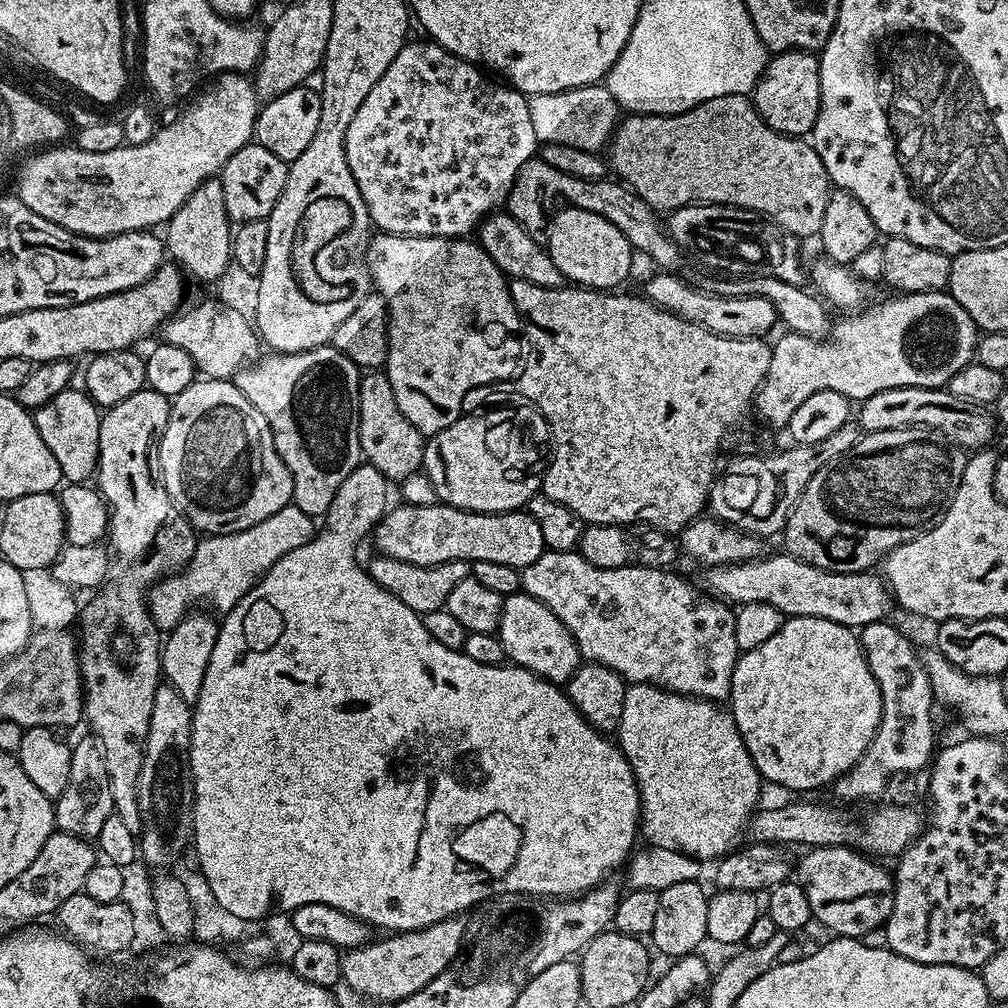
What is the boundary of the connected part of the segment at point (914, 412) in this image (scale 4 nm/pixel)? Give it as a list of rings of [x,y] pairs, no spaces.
[[[944,388],[882,390],[863,401],[859,405],[858,416],[859,412],[858,423],[865,433],[899,428],[926,428],[933,433],[941,432],[941,437],[965,450],[980,450],[991,445],[992,431],[997,431],[998,428],[993,413],[987,407],[954,398],[954,394],[950,394]]]

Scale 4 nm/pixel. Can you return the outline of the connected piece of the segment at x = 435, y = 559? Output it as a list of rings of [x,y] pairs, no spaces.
[[[437,502],[418,506],[397,503],[374,529],[375,551],[382,556],[398,558],[418,566],[434,566],[451,560],[469,562],[502,562],[517,570],[530,566],[545,552],[542,529],[527,510],[514,512],[468,512],[450,504]]]

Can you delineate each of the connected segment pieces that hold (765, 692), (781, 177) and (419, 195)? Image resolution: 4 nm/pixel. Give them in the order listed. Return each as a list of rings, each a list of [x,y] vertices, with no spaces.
[[[790,616],[784,625],[762,646],[754,646],[754,650],[743,653],[737,659],[732,675],[732,695],[730,711],[742,738],[746,742],[746,750],[750,750],[750,758],[754,758],[754,766],[760,771],[761,777],[780,788],[789,788],[792,792],[812,792],[815,788],[827,789],[835,784],[836,779],[847,774],[855,766],[862,754],[870,746],[874,734],[882,718],[882,694],[878,690],[878,682],[874,682],[874,674],[870,674],[870,666],[864,657],[859,635],[853,629],[842,626],[838,622],[826,622],[826,618],[806,618]]]
[[[747,95],[710,98],[710,102],[702,102],[689,112],[673,116],[625,115],[617,123],[611,148],[611,171],[657,210],[684,208],[697,202],[730,204],[777,220],[783,231],[793,232],[797,238],[815,237],[822,226],[830,191],[822,158],[818,158],[807,139],[774,131],[760,117],[755,103]]]
[[[405,43],[396,53],[394,62],[386,66],[386,74],[382,74],[382,78],[374,82],[373,95],[358,106],[358,114],[354,114],[353,120],[350,121],[350,130],[346,130],[346,162],[350,166],[350,174],[354,174],[354,182],[358,182],[362,202],[370,214],[372,223],[380,232],[389,232],[395,236],[441,236],[451,240],[471,237],[480,224],[507,201],[518,170],[522,170],[525,162],[537,155],[538,141],[534,126],[530,122],[528,97],[507,83],[495,84],[494,81],[487,80],[483,74],[485,75],[477,65],[450,54],[441,44]]]

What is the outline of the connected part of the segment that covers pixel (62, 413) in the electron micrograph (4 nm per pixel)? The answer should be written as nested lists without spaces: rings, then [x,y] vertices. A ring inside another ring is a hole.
[[[76,386],[68,387],[65,392],[58,394],[58,398],[50,398],[46,406],[35,409],[34,419],[38,426],[38,434],[42,434],[42,442],[50,446],[50,454],[58,458],[60,475],[65,481],[84,482],[95,473],[101,415],[101,409],[91,400],[87,392]],[[76,428],[84,428],[77,440]]]

